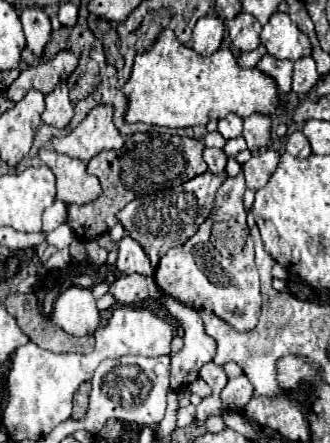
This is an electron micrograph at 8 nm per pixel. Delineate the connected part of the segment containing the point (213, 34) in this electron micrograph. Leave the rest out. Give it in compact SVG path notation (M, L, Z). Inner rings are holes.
M217 16L199 18L193 28L191 48L201 56L211 56L221 46L223 32L225 32L225 26Z

